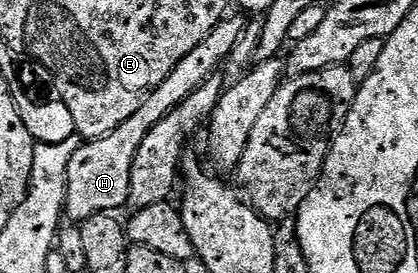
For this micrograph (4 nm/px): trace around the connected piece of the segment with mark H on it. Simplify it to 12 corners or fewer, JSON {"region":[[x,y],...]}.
{"region":[[226,17],[171,68],[135,116],[67,164],[80,224],[128,203],[143,136],[228,63],[247,25]]}

